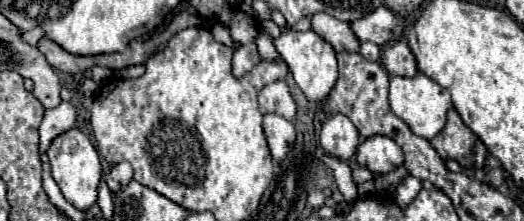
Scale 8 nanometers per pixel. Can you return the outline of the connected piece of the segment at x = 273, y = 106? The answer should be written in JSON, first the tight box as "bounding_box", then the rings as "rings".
{"bounding_box":[258,80,296,120],"rings":[[[276,80],[272,84],[266,84],[258,94],[260,112],[278,112],[280,116],[286,116],[286,120],[292,120],[296,114],[296,104],[290,96],[288,84],[284,80]]]}

